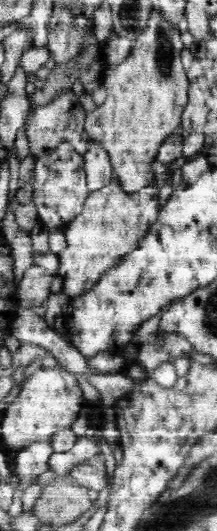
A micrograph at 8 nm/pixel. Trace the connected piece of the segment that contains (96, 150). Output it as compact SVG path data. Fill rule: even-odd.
M90 137L83 156L88 174L88 188L92 191L102 187L114 173L108 150L102 146L102 142Z

